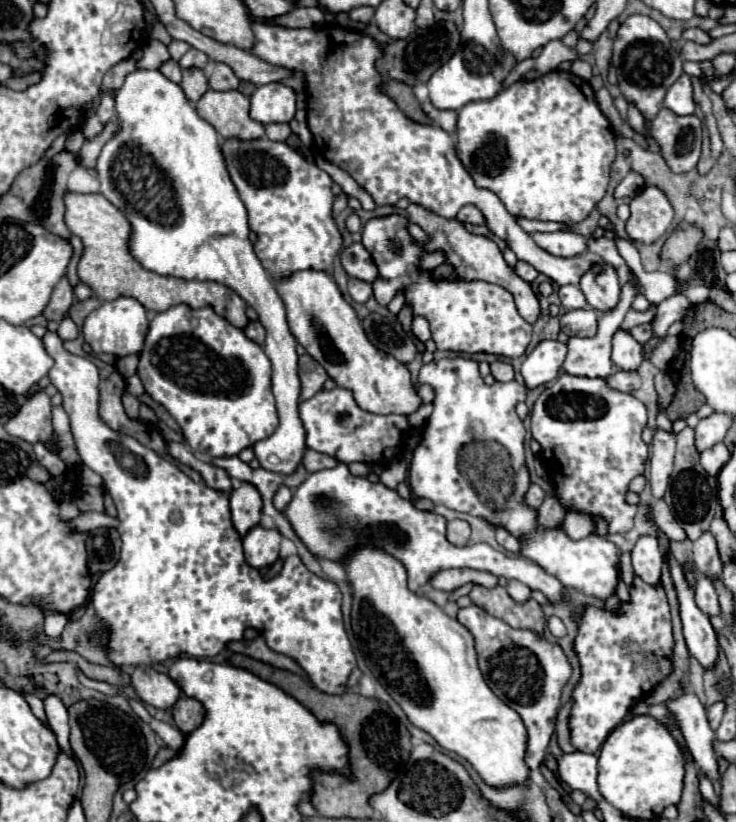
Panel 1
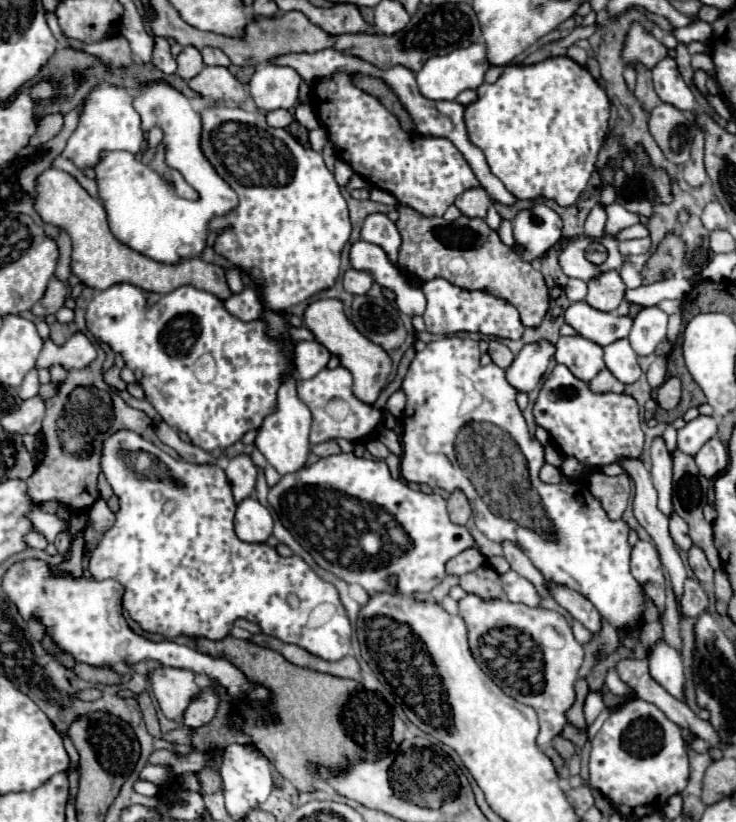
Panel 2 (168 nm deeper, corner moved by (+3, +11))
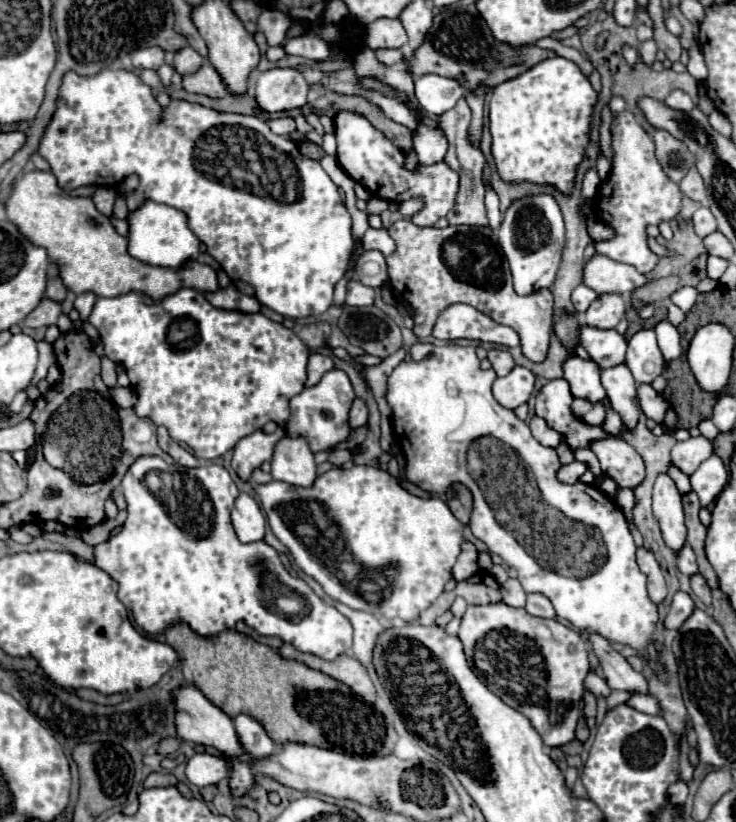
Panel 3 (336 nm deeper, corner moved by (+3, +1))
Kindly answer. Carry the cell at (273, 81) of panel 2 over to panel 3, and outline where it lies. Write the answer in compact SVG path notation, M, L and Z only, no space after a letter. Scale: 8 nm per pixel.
M273 68L261 72L255 88L255 100L263 112L275 114L305 106L307 92L309 86L299 70Z

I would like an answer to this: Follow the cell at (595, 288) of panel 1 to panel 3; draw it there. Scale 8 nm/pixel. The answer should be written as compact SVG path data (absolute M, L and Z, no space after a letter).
M601 294L585 312L585 322L595 328L615 328L623 318L625 302L621 294Z

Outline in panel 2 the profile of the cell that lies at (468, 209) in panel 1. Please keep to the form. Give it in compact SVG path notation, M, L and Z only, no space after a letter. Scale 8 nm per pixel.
M481 186L469 188L455 200L455 206L461 210L461 214L465 214L469 218L485 218L487 206L489 206L489 194Z

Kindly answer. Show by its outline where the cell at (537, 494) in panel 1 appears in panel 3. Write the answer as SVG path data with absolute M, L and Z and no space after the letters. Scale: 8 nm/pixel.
M571 462L567 466L561 466L559 472L557 472L557 480L563 482L563 484L575 484L579 480L579 476L587 470L585 464L581 462Z

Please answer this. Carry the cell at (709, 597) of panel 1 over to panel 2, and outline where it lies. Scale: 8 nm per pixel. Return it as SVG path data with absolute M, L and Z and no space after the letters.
M687 578L683 584L683 596L679 602L681 614L689 618L697 618L703 610L707 610L707 604L709 604L709 598L703 586L695 578Z

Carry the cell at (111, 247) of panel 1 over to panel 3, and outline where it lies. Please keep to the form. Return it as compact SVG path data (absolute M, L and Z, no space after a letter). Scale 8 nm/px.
M27 172L21 180L15 182L13 192L7 200L5 206L7 218L17 224L17 228L35 244L47 250L49 258L53 262L59 264L59 274L63 284L73 290L75 294L83 294L83 292L93 292L95 296L121 296L127 292L143 292L153 300L161 300L169 294L175 294L179 288L193 288L197 292L215 292L219 290L217 286L217 274L213 268L199 264L197 260L189 260L185 268L157 268L157 266L149 266L145 262L135 260L133 256L129 256L127 252L127 238L117 234L115 228L111 226L109 218L103 216L91 198L81 198L81 196L71 196L65 190L59 188L59 184L55 182L55 176L51 172Z

